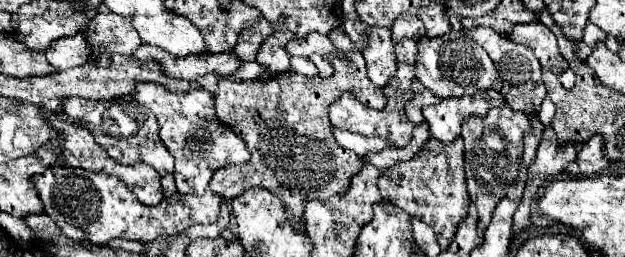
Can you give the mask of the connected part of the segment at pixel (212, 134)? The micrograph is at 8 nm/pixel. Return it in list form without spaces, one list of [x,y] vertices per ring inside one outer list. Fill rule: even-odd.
[[[145,82],[139,86],[139,94],[133,94],[143,106],[151,108],[159,122],[159,136],[175,156],[175,184],[181,194],[203,194],[211,176],[225,166],[249,162],[245,142],[230,128],[223,126],[215,116],[215,100],[203,90],[191,90],[191,94],[171,94],[163,86]]]

